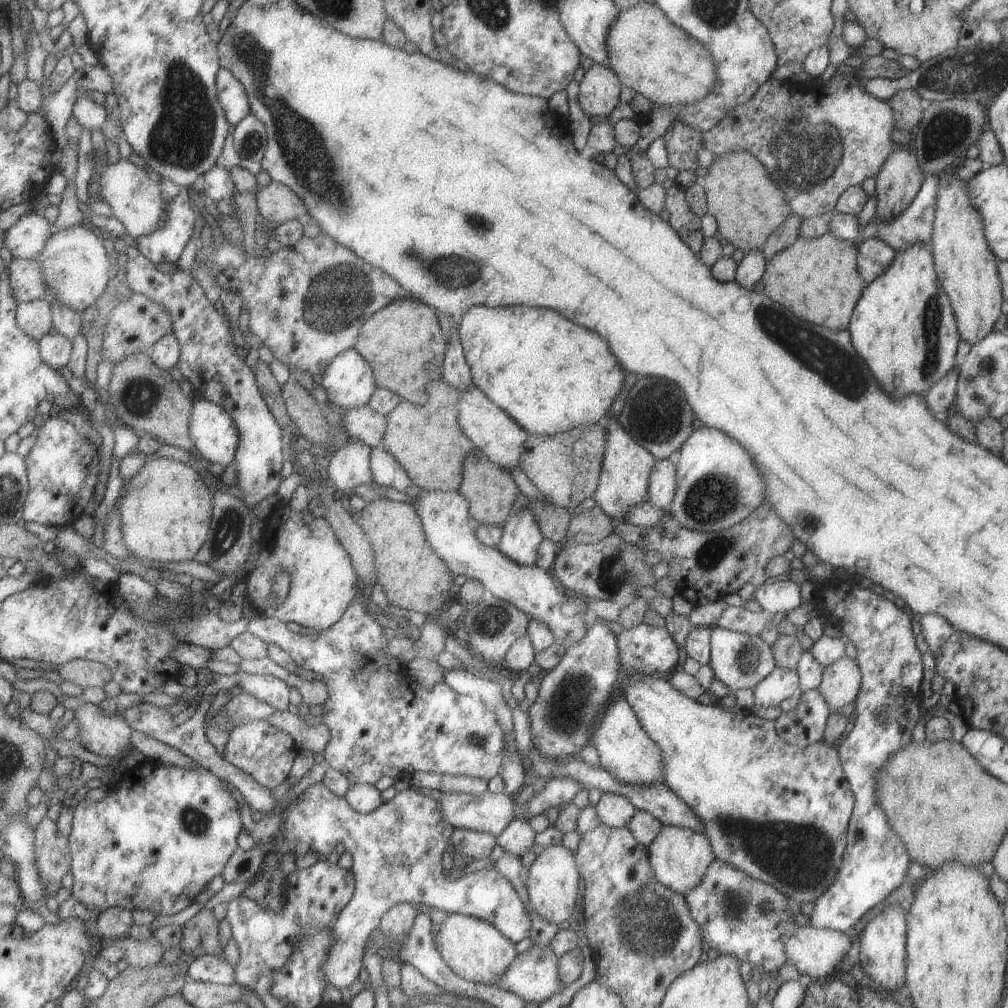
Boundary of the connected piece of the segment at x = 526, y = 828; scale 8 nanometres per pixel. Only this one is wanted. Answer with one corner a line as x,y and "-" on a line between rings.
516,818
515,822
497,837
497,840
504,851
522,858
535,846
536,834
530,821

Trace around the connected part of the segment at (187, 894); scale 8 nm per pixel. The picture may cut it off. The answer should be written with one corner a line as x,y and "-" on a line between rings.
145,759
141,766
122,766
118,783
104,799
83,799
73,812
72,831
69,837
73,856
72,884
69,886
70,897
87,909
99,910
100,913
109,910
111,907
126,907
132,911
149,910
156,916
171,916
171,914
177,914
177,912
191,906
195,902
195,896
205,890
213,879
216,879
217,876
224,876
223,872
228,867
229,860
232,859
233,854
239,848
237,838
239,838
239,832
244,828
244,824
241,824
239,804
233,798
229,784
221,779
217,776
217,773
211,772
208,768
199,764
197,768
182,768
178,765
175,768
167,768
167,766
157,765
155,761

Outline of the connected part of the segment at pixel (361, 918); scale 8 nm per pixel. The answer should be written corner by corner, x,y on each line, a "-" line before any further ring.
321,780
304,790
283,814
285,834
271,838
275,848
267,852
261,870
247,884
243,894
256,900
262,909
283,912
289,900
288,872
292,860
309,851
328,854
331,845
342,842
345,851
352,855
351,869
357,884
353,900
333,922
335,942
327,950
323,964
330,985
347,989
359,978
369,938
380,928
384,914
399,903
414,903
418,907
438,908
489,921
515,944
531,936
533,920
515,886
499,870
477,870
459,880
447,876
443,851
445,845
452,842
456,827
443,816
439,800
421,794
413,786
397,792
377,810
360,813
349,804
346,796
339,796

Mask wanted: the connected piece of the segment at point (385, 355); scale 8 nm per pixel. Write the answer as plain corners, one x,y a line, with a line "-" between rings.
403,298
369,316
356,349
372,364
379,387
425,406
429,404
429,383
443,379
448,339
436,309
417,299

